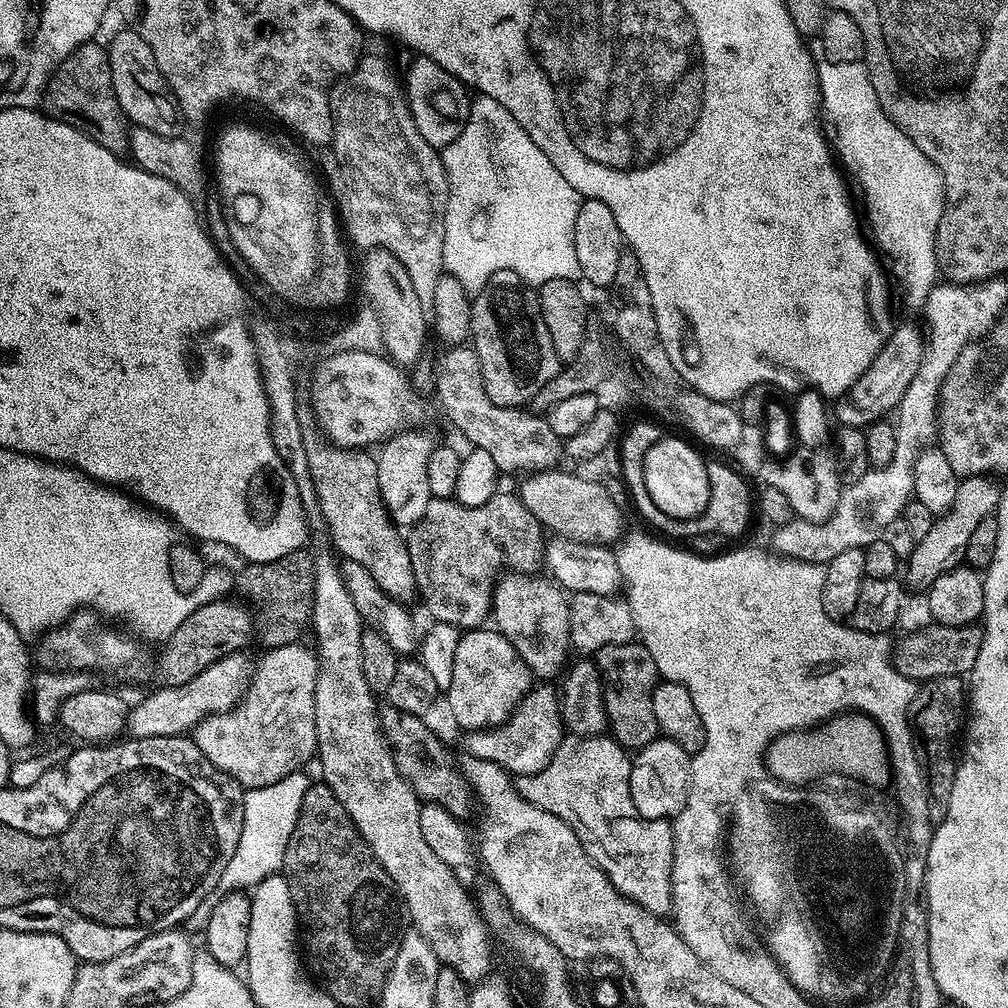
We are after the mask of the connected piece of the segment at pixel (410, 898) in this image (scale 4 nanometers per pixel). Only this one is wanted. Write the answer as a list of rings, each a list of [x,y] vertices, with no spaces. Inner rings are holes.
[[[316,556],[314,575],[312,577],[312,615],[311,631],[316,631],[314,651],[318,657],[316,665],[316,693],[314,694],[314,718],[316,719],[316,756],[320,760],[320,768],[324,771],[323,783],[342,802],[346,814],[360,831],[360,837],[368,843],[378,862],[390,874],[400,893],[407,915],[414,923],[415,931],[424,936],[441,965],[452,968],[463,980],[480,982],[492,968],[492,948],[488,945],[490,933],[475,899],[468,897],[466,889],[460,885],[457,873],[449,864],[442,862],[430,846],[426,846],[426,838],[422,838],[422,825],[418,823],[418,814],[422,801],[412,787],[398,774],[398,766],[394,766],[394,758],[384,735],[380,733],[378,719],[378,700],[372,687],[366,682],[366,674],[362,670],[362,634],[366,625],[354,607],[350,594],[346,594],[346,586],[340,578],[337,561],[328,556]]]

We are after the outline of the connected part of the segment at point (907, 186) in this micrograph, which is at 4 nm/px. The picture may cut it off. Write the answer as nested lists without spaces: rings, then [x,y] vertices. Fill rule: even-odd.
[[[824,58],[817,63],[816,76],[820,79],[823,115],[826,120],[828,115],[828,120],[836,131],[834,148],[839,161],[841,158],[845,164],[843,167],[848,167],[856,175],[856,180],[864,191],[872,228],[884,239],[884,248],[892,255],[892,264],[896,267],[896,274],[904,287],[904,296],[908,299],[909,306],[916,310],[923,309],[938,280],[936,235],[944,209],[944,180],[938,174],[934,162],[930,162],[930,158],[926,158],[926,154],[922,154],[922,150],[918,150],[918,146],[914,146],[908,135],[882,110],[878,94],[874,94],[868,68],[863,62],[834,62]]]

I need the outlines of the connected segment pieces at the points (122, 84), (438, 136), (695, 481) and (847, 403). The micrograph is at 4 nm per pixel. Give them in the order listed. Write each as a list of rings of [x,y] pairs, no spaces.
[[[139,31],[118,33],[112,41],[107,41],[106,51],[110,62],[110,78],[114,82],[114,94],[129,121],[137,128],[154,130],[154,134],[181,135],[180,108],[172,97],[168,83],[164,81],[162,70],[158,70],[158,62],[154,62],[150,46],[146,46]]]
[[[417,55],[415,59],[416,61],[408,68],[408,88],[406,84],[408,109],[414,118],[414,126],[418,126],[418,134],[422,134],[422,138],[426,138],[426,142],[430,142],[430,146],[442,150],[447,144],[454,142],[454,138],[458,138],[458,134],[462,134],[462,130],[466,126],[470,103],[469,89],[454,74],[442,70],[442,66],[438,66],[438,62],[422,55]]]
[[[660,438],[645,456],[644,485],[654,498],[654,506],[679,520],[689,520],[701,516],[710,498],[708,465],[705,457],[700,457],[687,439],[665,440]]]
[[[897,323],[892,332],[888,335],[888,341],[878,350],[874,362],[866,366],[862,378],[854,382],[854,386],[848,392],[843,392],[835,397],[836,414],[834,416],[840,424],[854,426],[855,428],[867,429],[869,424],[883,421],[887,414],[895,413],[902,402],[902,394],[910,386],[914,374],[918,374],[918,366],[924,361],[926,349],[926,336],[916,324]]]

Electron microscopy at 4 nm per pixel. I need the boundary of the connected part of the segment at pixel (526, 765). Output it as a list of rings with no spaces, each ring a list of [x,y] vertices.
[[[540,682],[531,688],[504,724],[497,728],[469,731],[467,751],[480,760],[502,766],[516,778],[538,774],[538,770],[542,770],[548,765],[550,758],[554,758],[566,735],[564,719],[560,716],[557,689],[555,691],[548,684],[551,683]]]

